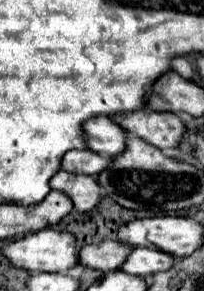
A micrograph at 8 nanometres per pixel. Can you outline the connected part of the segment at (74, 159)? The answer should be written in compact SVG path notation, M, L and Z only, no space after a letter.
M68 151L62 159L62 169L70 173L86 173L86 175L100 175L104 169L108 169L112 163L112 157L96 155L94 151Z

